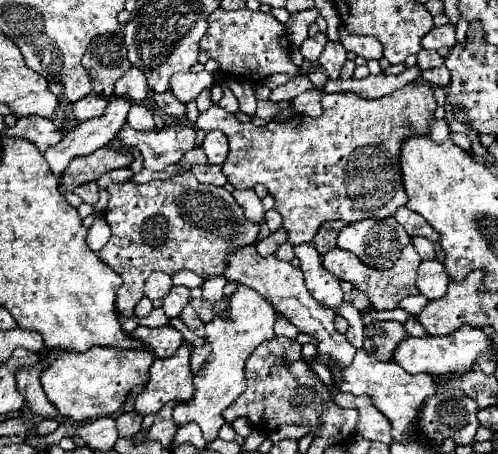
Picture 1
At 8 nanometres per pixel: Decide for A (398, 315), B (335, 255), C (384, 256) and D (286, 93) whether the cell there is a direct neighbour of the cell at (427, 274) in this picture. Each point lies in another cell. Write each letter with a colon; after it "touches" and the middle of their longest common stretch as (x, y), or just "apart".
A: apart
B: touches (416, 278)
C: apart
D: apart

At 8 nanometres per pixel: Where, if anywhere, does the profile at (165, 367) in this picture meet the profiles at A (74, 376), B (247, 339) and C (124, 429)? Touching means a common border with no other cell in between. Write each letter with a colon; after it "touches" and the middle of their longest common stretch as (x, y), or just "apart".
A: touches (149, 372)
B: touches (193, 391)
C: touches (138, 414)

